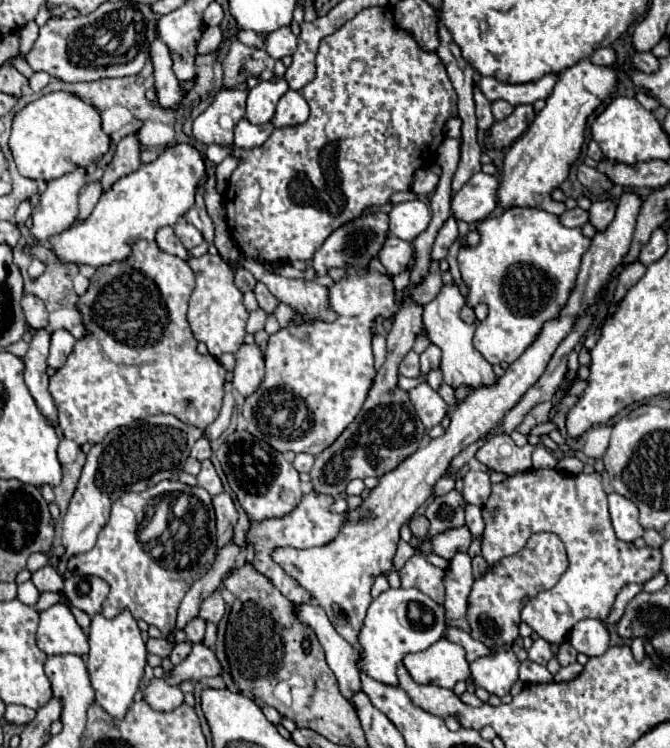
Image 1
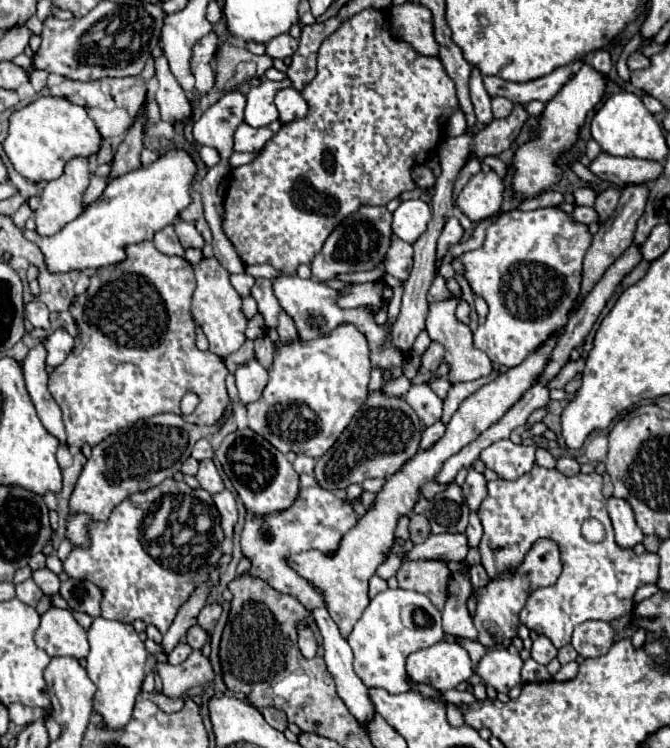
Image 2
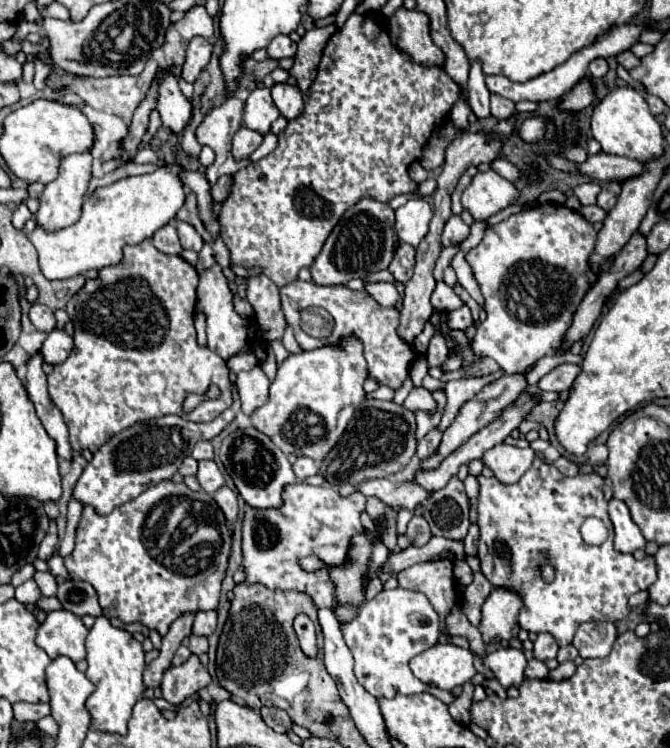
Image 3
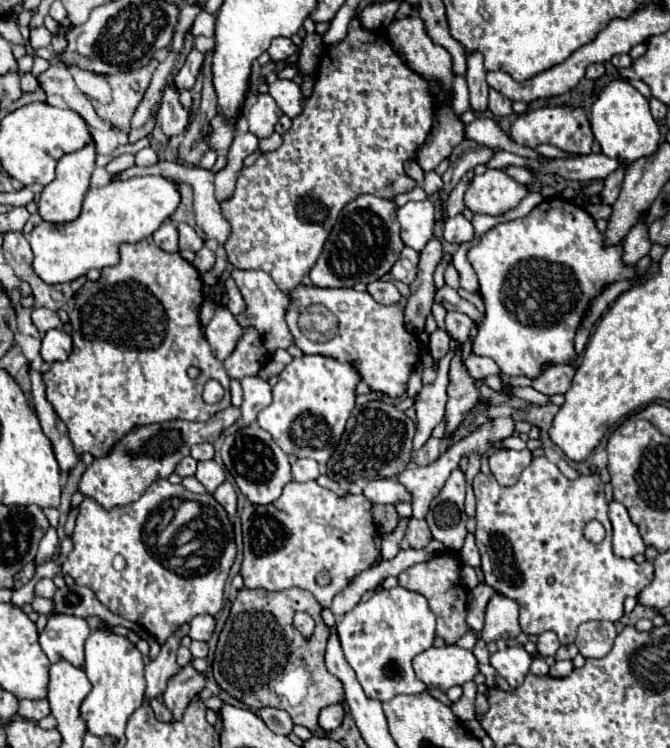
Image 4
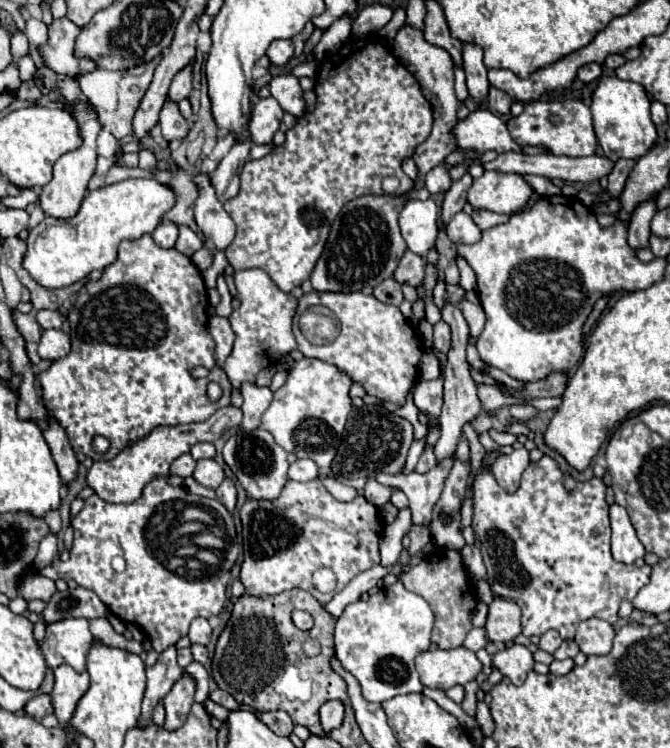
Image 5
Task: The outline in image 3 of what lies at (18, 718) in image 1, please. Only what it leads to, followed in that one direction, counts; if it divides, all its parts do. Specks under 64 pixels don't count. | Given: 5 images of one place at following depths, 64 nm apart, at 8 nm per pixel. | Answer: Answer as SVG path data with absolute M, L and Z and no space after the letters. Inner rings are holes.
M16 702L14 704L14 718L20 724L36 724L40 718L50 714L50 706L44 702L28 704L28 702Z

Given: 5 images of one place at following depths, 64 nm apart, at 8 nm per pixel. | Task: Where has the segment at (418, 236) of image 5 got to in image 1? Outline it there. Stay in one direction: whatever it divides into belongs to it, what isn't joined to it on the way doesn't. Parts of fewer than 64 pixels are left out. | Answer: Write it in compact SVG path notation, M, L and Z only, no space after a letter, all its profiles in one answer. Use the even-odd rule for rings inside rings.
M420 200L400 202L390 212L390 232L406 242L414 242L414 238L426 230L428 222L430 210Z

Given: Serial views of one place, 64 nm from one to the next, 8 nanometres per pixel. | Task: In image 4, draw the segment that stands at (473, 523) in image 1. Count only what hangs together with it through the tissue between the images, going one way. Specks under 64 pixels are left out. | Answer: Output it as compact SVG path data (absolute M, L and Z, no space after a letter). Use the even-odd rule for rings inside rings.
M470 534L464 542L464 548L460 550L460 560L472 568L480 568L480 554L478 554L478 548L474 544L474 536Z

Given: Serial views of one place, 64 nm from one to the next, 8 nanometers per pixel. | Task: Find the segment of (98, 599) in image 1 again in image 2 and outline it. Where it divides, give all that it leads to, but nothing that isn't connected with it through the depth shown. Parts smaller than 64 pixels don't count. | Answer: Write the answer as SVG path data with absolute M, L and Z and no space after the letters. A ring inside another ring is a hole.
M66 578L60 584L60 596L68 602L68 608L72 608L76 612L86 612L92 618L100 616L102 592L90 580L72 580L72 578Z

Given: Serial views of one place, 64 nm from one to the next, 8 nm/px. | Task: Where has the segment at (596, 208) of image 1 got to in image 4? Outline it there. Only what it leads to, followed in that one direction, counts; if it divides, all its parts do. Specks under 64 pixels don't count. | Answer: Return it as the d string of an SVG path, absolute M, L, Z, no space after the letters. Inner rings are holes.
M620 162L618 170L614 170L614 172L604 180L604 188L602 188L602 192L600 192L600 202L602 202L602 204L610 204L610 206L612 206L612 204L616 202L628 166L630 166L628 162Z

